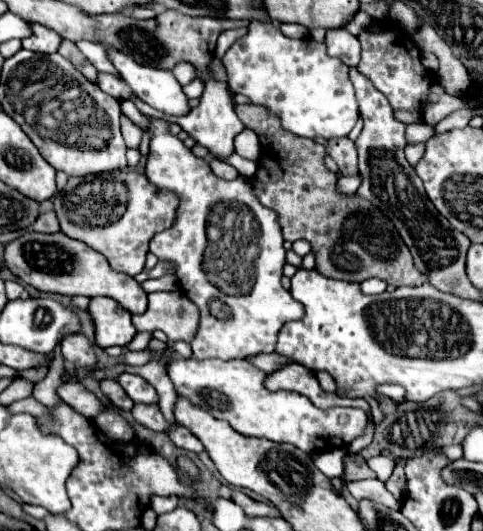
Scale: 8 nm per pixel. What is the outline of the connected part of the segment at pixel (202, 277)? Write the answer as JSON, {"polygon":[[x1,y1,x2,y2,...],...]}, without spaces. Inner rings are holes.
{"polygon":[[152,119,152,125,148,129,152,135,150,141,150,155,146,163,146,177,160,189,172,191,180,197,180,207,178,207,178,217,176,223,162,231,156,233,154,239,150,241,150,251,166,263,172,263,172,271,178,277,178,283,184,291,184,295,194,301,200,309,200,325,198,331,192,339,192,351,196,359,210,359,210,357,220,357,224,361,230,359,246,359,258,353,274,353,276,341,278,341,278,331,282,329,284,323,294,321,302,317,304,309,294,297,282,287,280,277,282,277,282,267,284,267,284,239,278,229,278,217,272,209,266,209,260,201,256,201,252,193,252,185,248,183,246,177,236,177,234,181,224,181,218,179,206,159,198,159,192,155,190,149,184,147,184,143,170,135,168,123,162,119],[212,303,220,303,220,311,228,313,226,321,216,319,212,315]]}

